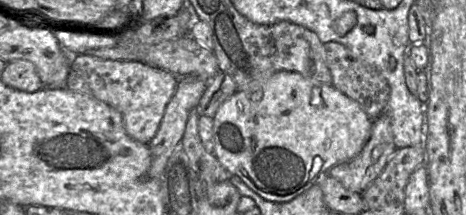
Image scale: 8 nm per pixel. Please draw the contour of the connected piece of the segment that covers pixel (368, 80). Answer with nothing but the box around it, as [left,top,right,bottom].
[323,42,390,120]

